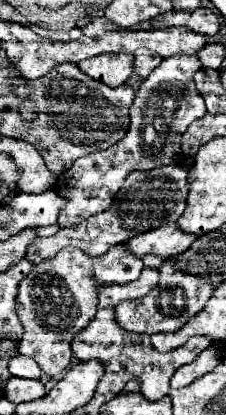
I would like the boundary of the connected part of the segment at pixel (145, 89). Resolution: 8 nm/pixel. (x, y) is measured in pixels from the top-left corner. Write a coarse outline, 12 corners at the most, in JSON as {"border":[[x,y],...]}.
{"border":[[197,55],[143,79],[127,135],[57,179],[59,227],[109,209],[129,171],[177,163],[207,113]]}

